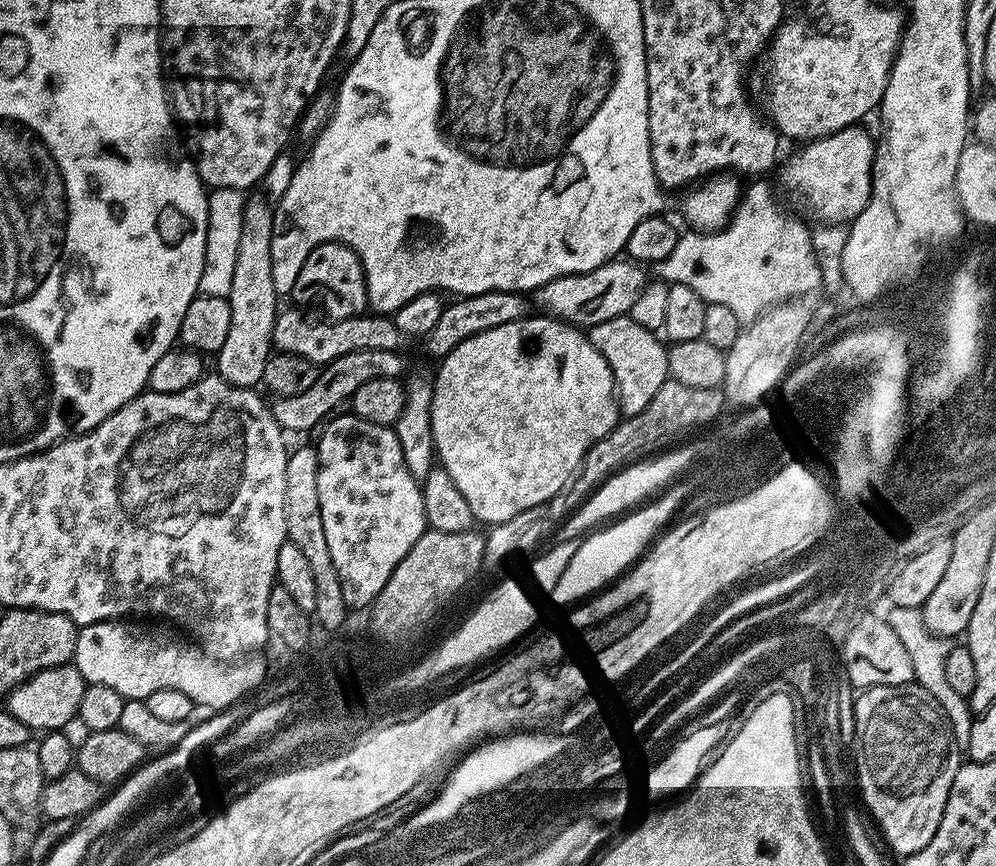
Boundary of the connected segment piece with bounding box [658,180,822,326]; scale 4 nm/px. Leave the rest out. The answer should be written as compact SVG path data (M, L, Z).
M754 180L748 188L747 186L743 189L741 198L737 203L735 210L733 211L732 218L728 223L721 229L717 230L688 230L681 233L678 242L674 246L674 250L660 262L658 266L658 271L660 271L661 276L659 276L665 283L686 285L690 289L694 290L706 304L720 304L726 306L736 318L738 318L742 326L748 325L755 321L763 311L765 311L770 305L779 304L784 301L790 300L792 297L799 297L801 295L809 295L821 285L821 272L820 266L818 266L818 260L816 260L815 250L813 248L813 238L810 228L800 222L798 219L790 216L787 212L778 206L775 194L772 192L771 186L762 182L763 180Z

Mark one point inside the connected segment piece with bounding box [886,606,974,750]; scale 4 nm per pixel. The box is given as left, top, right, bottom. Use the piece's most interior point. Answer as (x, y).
(928, 653)

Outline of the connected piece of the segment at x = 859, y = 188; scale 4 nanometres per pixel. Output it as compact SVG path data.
M864 126L843 128L805 143L784 168L784 180L816 211L820 222L851 222L872 196L872 163L877 141Z

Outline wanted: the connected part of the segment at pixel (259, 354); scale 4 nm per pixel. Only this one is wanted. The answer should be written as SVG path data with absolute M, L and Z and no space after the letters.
M251 193L244 201L241 241L238 242L238 255L234 264L230 294L226 298L230 306L230 329L226 334L224 345L220 347L216 356L217 373L229 383L239 387L253 387L263 379L265 364L273 345L273 326L276 315L280 311L280 305L278 305L280 293L274 287L273 259L270 253L270 246L273 245L274 210L263 193L252 194L254 193Z

